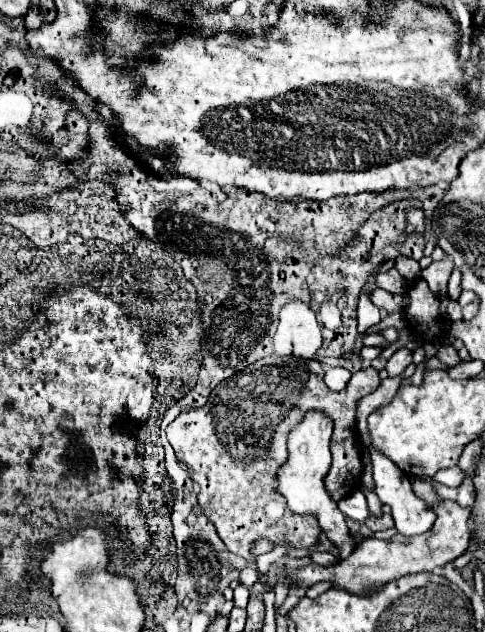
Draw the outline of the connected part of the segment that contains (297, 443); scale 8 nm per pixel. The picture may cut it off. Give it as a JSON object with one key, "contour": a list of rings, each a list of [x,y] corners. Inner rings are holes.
{"contour":[[[310,410],[304,414],[302,422],[294,426],[288,434],[288,458],[278,468],[276,474],[276,490],[288,502],[288,508],[294,514],[312,514],[318,520],[318,526],[324,530],[330,542],[334,542],[340,550],[340,558],[348,558],[354,550],[352,536],[348,534],[346,516],[338,510],[338,504],[330,498],[324,486],[324,476],[330,470],[330,436],[332,436],[332,418],[322,410]]]}

